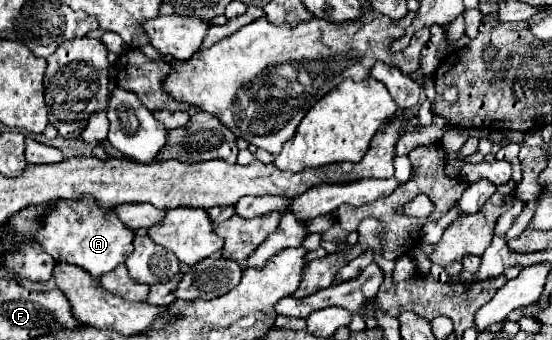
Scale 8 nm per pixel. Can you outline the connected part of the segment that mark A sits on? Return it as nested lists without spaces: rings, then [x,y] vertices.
[[[84,196],[78,200],[58,200],[54,208],[44,212],[40,222],[42,230],[34,234],[32,240],[40,244],[56,262],[86,268],[96,278],[112,272],[130,256],[130,252],[134,252],[132,242],[136,232],[120,222],[114,208],[98,206],[92,196]]]

